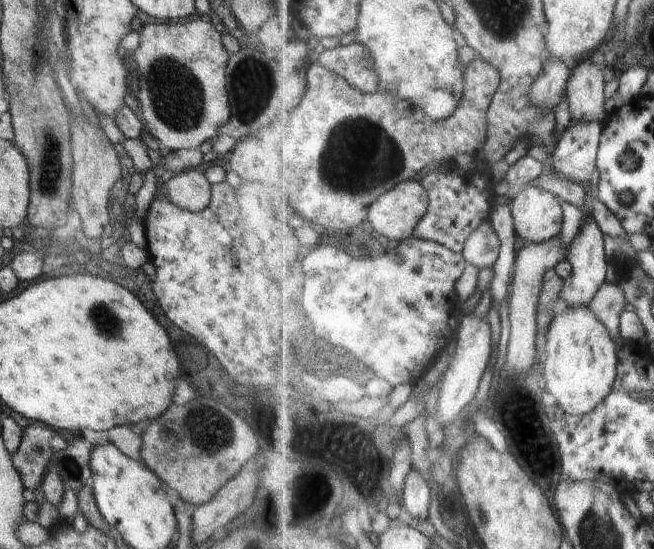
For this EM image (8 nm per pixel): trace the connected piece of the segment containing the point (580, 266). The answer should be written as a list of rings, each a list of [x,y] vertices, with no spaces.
[[[586,214],[586,224],[580,232],[580,236],[574,240],[574,244],[568,248],[567,259],[574,267],[572,276],[565,280],[564,290],[562,290],[562,301],[569,306],[584,306],[591,308],[590,304],[602,290],[608,278],[608,257],[606,252],[605,234],[602,232],[595,217]]]

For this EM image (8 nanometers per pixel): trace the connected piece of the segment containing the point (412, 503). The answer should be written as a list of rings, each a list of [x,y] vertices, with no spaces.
[[[415,469],[407,476],[401,504],[410,515],[414,514],[420,520],[428,520],[430,502],[432,502],[430,481],[424,478],[420,470]]]

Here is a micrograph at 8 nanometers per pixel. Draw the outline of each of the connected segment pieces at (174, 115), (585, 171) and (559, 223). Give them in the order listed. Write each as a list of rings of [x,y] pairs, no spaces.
[[[192,16],[188,20],[158,21],[143,26],[140,44],[132,58],[138,66],[138,102],[146,132],[171,150],[199,149],[208,140],[215,140],[219,129],[231,118],[225,90],[225,69],[229,54],[222,44],[222,34],[215,30],[207,16]]]
[[[598,120],[572,121],[552,158],[552,166],[560,176],[582,184],[594,180],[592,176],[598,168],[604,125]]]
[[[530,184],[511,205],[513,223],[527,244],[552,241],[563,233],[564,207],[561,198],[551,190]]]

